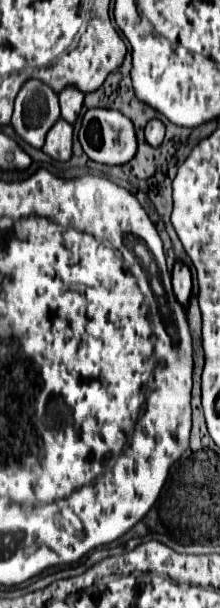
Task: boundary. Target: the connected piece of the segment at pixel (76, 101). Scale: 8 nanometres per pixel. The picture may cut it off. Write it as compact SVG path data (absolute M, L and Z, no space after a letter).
M65 88L61 94L59 94L59 104L61 104L61 118L69 124L75 124L77 120L77 114L83 106L83 94L79 90L73 90L73 88Z

